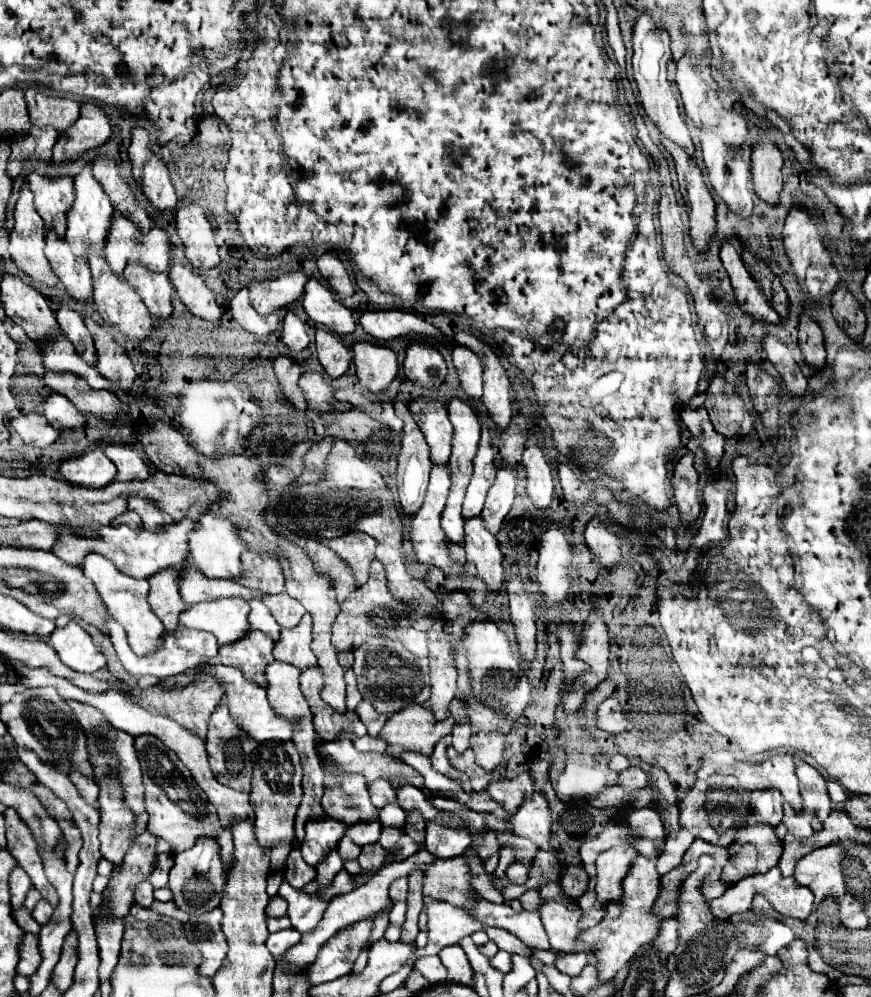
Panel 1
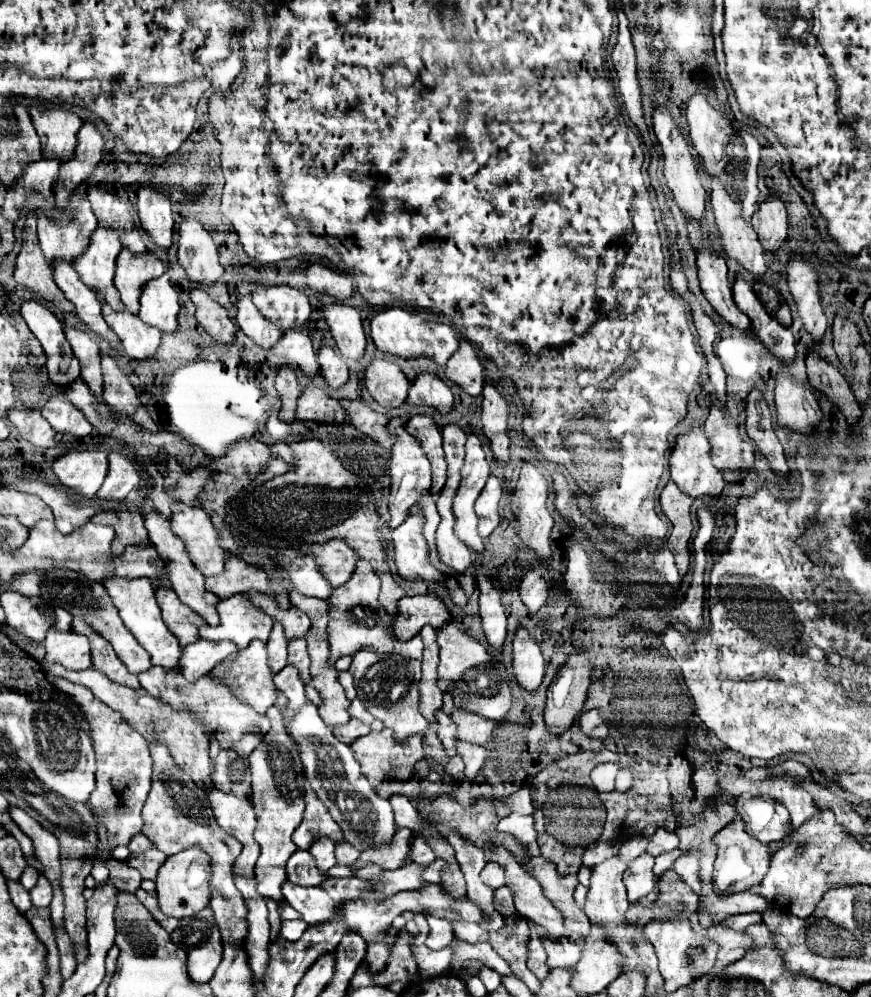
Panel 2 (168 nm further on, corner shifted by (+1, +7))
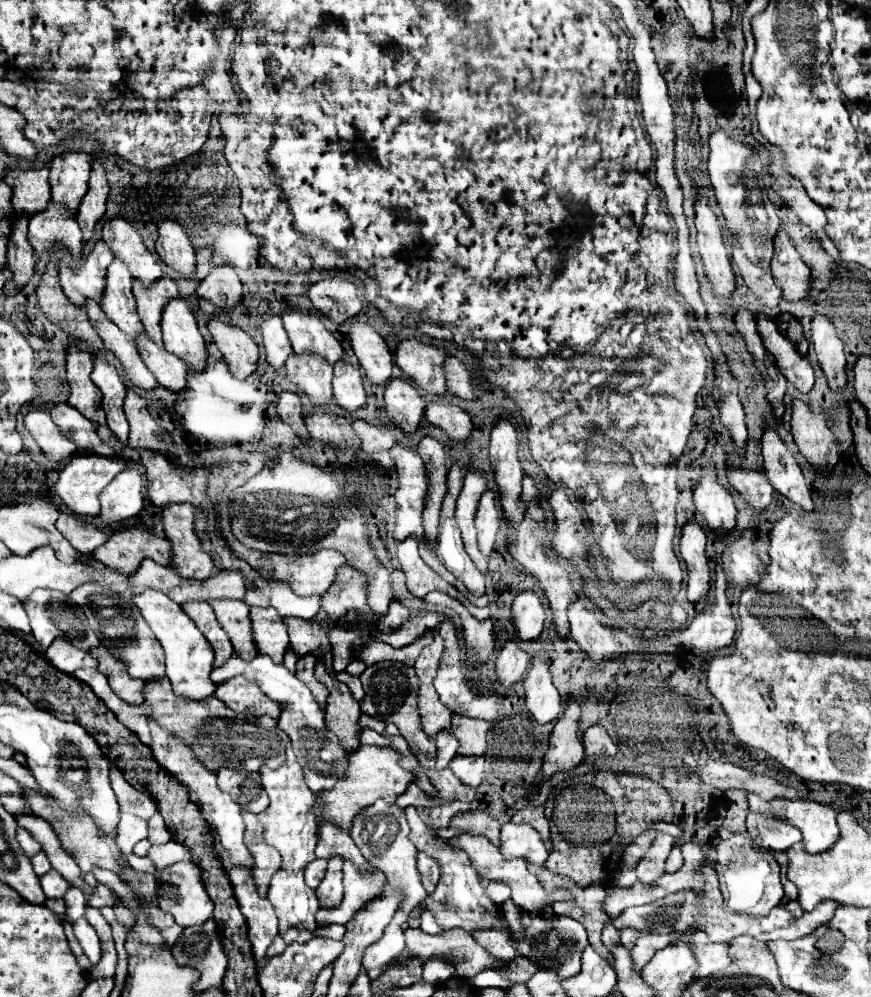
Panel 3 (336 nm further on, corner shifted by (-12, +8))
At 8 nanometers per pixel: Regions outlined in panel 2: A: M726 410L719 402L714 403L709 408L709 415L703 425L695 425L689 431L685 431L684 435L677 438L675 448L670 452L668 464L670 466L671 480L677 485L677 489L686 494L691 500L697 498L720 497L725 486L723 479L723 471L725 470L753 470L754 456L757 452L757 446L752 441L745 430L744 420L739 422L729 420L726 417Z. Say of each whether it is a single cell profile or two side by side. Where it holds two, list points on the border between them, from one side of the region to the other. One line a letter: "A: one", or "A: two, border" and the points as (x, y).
A: two, border (703, 425), (703, 432), (710, 446), (711, 462), (721, 472)

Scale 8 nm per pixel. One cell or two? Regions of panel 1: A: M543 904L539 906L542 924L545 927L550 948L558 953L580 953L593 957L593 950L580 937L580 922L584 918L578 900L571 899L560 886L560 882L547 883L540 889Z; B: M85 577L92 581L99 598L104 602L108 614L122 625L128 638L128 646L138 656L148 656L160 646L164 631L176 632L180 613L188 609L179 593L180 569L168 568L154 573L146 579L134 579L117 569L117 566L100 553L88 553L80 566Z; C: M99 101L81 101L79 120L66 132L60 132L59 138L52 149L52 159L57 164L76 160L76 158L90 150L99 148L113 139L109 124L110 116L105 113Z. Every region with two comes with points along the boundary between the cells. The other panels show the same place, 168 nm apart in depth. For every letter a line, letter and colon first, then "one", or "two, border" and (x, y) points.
A: one
B: two, border (146, 579), (149, 586), (146, 601), (165, 629)
C: one

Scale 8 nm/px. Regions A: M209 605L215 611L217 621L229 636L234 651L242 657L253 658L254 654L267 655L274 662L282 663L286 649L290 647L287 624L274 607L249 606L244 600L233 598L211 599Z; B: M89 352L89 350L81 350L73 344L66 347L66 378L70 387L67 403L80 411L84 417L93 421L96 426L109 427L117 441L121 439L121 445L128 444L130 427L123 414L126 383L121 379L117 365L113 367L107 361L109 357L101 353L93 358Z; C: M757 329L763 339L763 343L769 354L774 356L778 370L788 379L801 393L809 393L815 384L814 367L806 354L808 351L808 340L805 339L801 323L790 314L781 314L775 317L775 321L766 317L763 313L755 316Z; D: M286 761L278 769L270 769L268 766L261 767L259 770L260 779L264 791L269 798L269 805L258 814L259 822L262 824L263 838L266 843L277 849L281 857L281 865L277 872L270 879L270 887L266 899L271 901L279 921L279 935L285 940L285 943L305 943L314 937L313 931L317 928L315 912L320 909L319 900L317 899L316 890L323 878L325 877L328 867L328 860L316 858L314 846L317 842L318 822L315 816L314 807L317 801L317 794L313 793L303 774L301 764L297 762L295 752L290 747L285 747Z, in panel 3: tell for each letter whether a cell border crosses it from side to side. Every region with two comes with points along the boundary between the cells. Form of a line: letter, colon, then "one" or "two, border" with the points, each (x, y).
A: two, border (250, 606), (248, 612), (249, 628), (253, 643), (258, 652)
B: two, border (94, 358), (92, 360), (90, 378), (100, 390), (100, 406), (104, 413), (106, 425)
C: two, border (775, 321), (777, 328), (799, 351), (805, 354)
D: two, border (316, 858), (311, 860), (303, 870), (304, 882), (315, 890)

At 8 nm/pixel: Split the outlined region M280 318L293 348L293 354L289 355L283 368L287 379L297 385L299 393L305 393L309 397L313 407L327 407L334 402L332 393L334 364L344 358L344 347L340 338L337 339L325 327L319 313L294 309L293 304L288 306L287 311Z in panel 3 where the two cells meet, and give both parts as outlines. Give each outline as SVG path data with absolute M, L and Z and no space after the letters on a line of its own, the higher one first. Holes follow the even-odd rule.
M291 304L280 318L294 353L317 353L331 365L344 358L340 338L325 327L319 313L294 309Z
M317 353L290 354L283 368L287 379L297 385L299 393L309 397L313 407L324 406L334 402L332 379L334 365Z

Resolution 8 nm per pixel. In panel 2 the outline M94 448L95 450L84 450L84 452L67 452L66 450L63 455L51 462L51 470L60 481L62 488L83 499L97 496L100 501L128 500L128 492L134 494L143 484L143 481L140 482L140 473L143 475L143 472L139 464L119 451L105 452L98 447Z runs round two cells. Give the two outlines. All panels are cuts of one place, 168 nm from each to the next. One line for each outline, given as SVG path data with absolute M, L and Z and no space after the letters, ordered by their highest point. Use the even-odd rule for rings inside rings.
M98 447L84 452L67 452L51 462L51 470L68 493L91 499L95 497L108 475L107 452Z
M119 451L107 452L109 460L108 475L104 479L102 487L95 496L98 500L120 502L128 500L128 492L134 494L143 481L140 482L140 473L137 462L130 460Z

